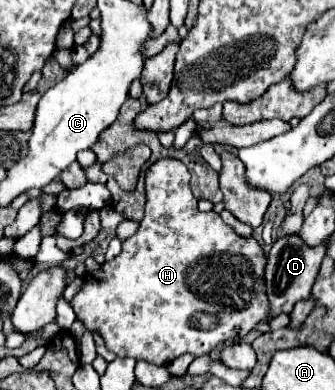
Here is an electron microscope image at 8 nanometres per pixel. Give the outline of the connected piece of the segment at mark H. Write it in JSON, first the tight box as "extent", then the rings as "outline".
{"extent":[70,159,268,367],"outline":[[[160,159],[158,163],[150,165],[148,175],[146,175],[146,215],[140,221],[138,231],[122,241],[122,251],[118,257],[114,257],[112,261],[106,261],[100,265],[100,269],[96,271],[88,271],[84,275],[84,285],[80,287],[80,291],[72,297],[70,305],[76,313],[76,319],[84,323],[84,327],[92,333],[98,333],[104,339],[104,345],[116,353],[118,357],[134,357],[134,359],[142,359],[148,361],[152,365],[160,365],[166,367],[170,365],[176,357],[180,357],[182,353],[192,353],[192,355],[206,355],[210,353],[214,347],[218,347],[224,341],[238,341],[240,337],[244,337],[254,325],[258,325],[260,321],[266,319],[268,315],[268,299],[264,293],[264,265],[266,265],[266,257],[262,255],[262,247],[256,243],[254,237],[238,237],[234,233],[234,229],[230,225],[226,225],[218,213],[210,211],[210,213],[200,213],[196,207],[196,199],[192,197],[190,185],[188,185],[190,177],[188,177],[188,169],[184,169],[184,163],[178,159]]]}

